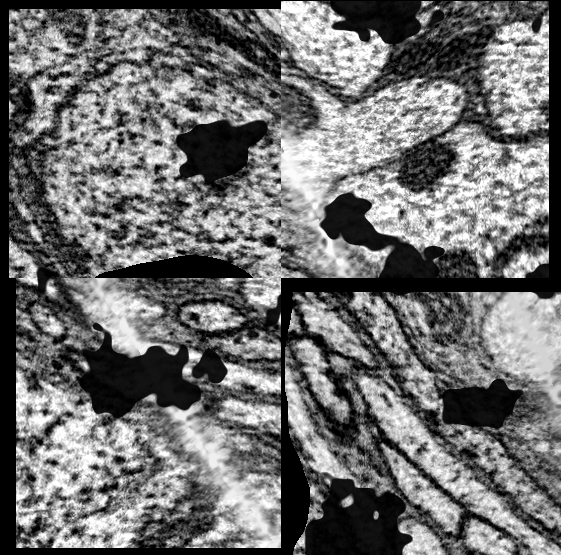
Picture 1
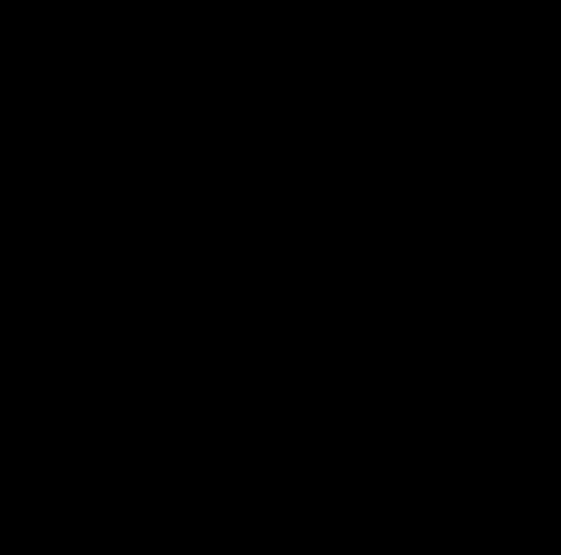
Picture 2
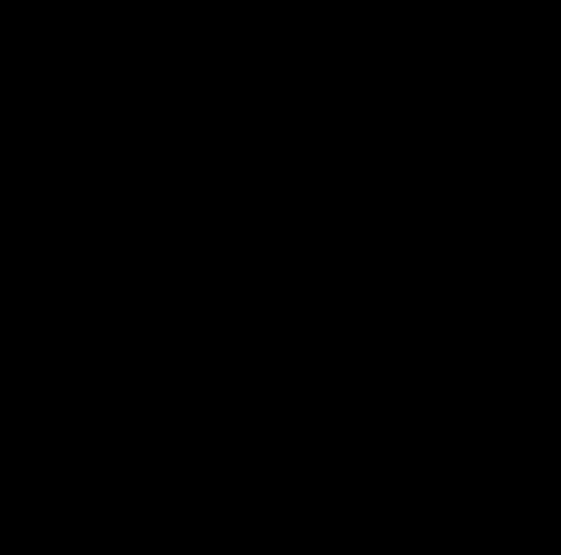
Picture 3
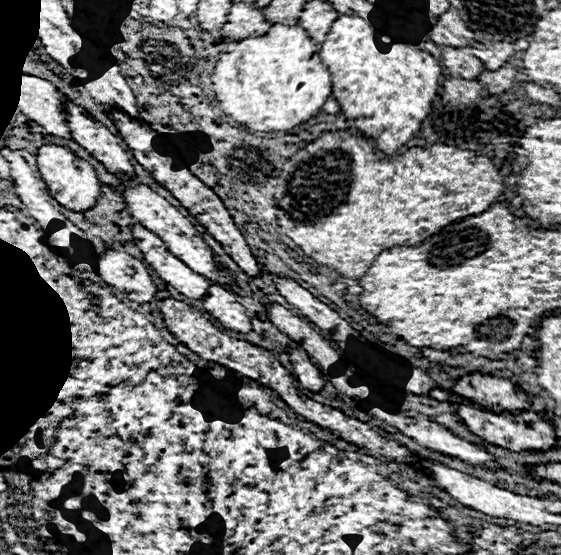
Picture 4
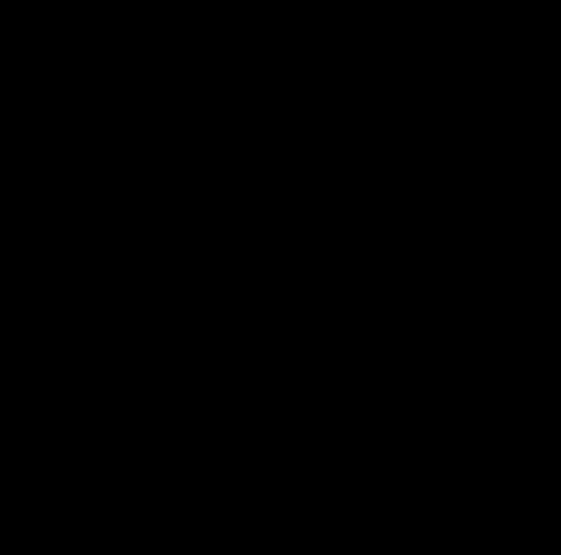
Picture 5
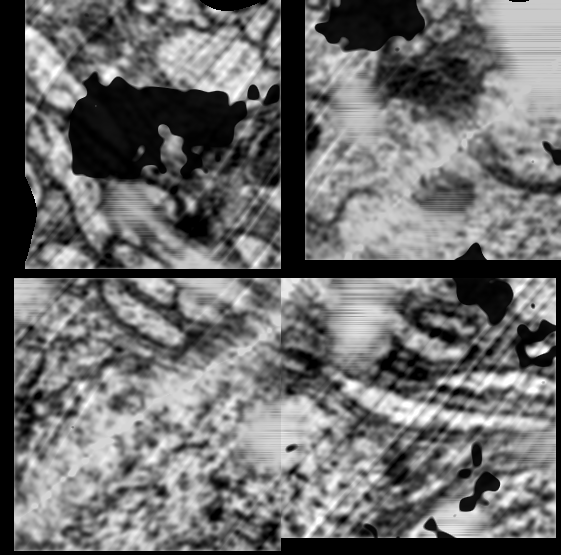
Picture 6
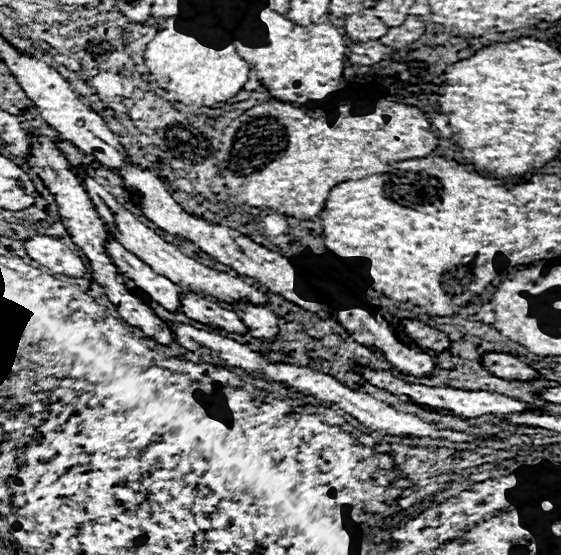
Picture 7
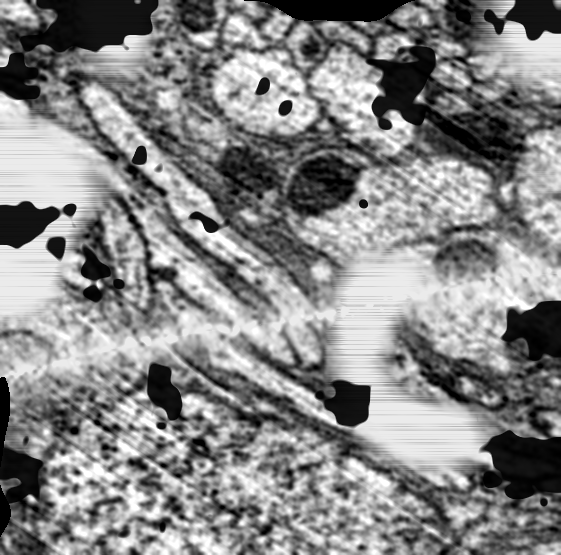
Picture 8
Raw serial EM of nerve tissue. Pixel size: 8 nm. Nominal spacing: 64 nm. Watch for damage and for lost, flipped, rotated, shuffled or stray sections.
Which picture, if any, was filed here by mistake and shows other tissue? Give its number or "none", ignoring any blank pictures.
none

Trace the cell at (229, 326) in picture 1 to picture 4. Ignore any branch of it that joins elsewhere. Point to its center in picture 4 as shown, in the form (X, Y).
(486, 392)

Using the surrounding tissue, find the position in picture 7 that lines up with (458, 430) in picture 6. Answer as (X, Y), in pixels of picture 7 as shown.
(441, 443)

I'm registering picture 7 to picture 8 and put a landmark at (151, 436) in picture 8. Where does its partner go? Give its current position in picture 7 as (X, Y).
(129, 419)

